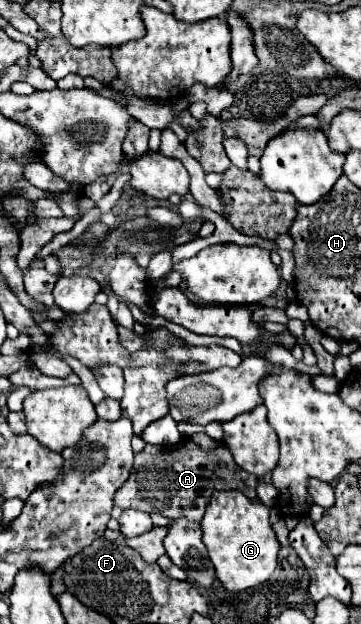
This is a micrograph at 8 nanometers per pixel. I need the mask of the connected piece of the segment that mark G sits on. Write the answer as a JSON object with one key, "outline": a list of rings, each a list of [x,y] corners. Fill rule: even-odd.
{"outline":[[[217,491],[209,499],[201,527],[217,579],[227,591],[237,593],[257,587],[275,571],[279,541],[269,523],[269,507],[265,507],[261,501],[249,501],[241,491]]]}

